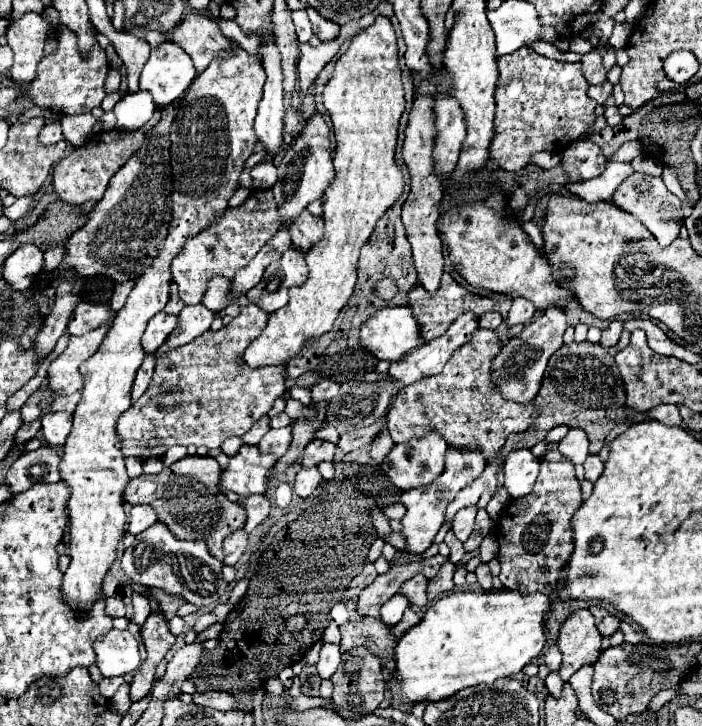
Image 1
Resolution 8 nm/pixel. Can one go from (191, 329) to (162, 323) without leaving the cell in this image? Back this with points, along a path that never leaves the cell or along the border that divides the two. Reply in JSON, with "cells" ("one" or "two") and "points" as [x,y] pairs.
{"cells":"two","points":[[155,354],[155,352],[164,343],[166,343],[169,337],[175,334],[175,332],[180,331],[180,322],[178,315]]}

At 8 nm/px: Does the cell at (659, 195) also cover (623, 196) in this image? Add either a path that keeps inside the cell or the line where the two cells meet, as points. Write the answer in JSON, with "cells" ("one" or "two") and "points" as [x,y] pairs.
{"cells":"one","points":[[642,209]]}

